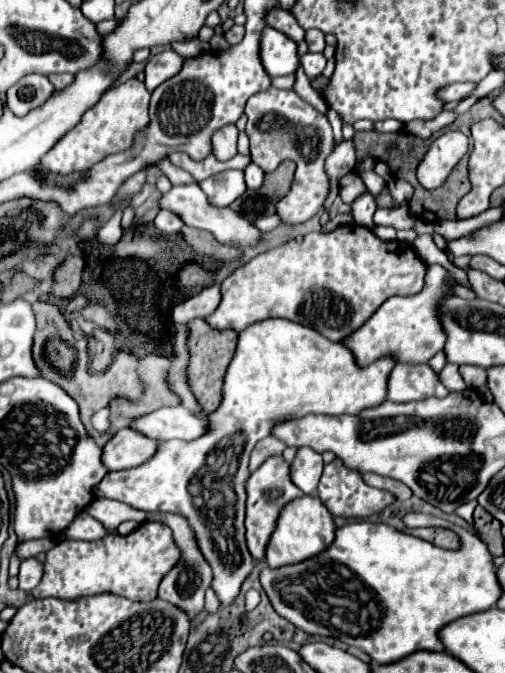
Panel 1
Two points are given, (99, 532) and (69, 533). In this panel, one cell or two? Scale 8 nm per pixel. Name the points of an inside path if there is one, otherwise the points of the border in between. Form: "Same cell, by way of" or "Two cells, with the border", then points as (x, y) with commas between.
Same cell, by way of (84, 536)

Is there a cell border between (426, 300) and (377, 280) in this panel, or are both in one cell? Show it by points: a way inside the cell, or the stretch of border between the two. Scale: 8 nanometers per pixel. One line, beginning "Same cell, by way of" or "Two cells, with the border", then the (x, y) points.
Two cells, with the border (369, 320), (370, 316), (388, 298), (394, 296), (413, 296), (421, 292), (425, 286), (426, 265)

